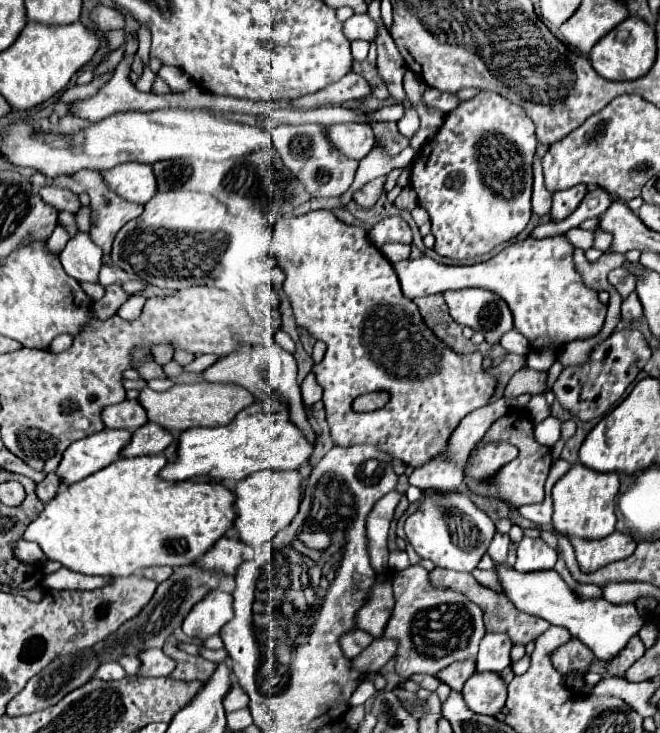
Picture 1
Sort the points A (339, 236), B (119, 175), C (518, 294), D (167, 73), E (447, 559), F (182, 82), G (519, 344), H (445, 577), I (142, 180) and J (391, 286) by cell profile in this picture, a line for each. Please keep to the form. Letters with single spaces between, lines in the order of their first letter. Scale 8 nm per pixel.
A J
B I
C
D F
E
G
H

